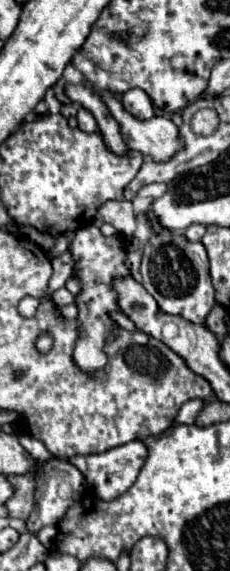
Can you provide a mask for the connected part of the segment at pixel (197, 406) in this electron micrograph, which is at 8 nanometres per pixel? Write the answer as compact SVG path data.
M200 398L186 402L186 404L180 408L178 416L176 416L176 424L192 424L192 422L196 420L198 412L204 408L204 404L206 404L206 402L200 400Z

